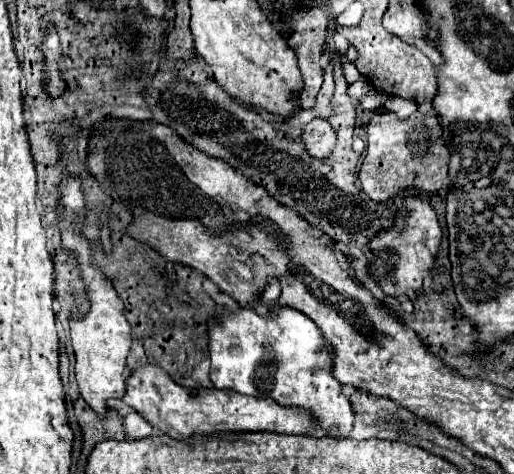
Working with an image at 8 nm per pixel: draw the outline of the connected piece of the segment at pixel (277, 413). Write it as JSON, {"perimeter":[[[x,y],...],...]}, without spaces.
{"perimeter":[[[145,365],[131,373],[127,381],[127,393],[123,397],[127,405],[139,411],[151,425],[157,427],[159,433],[165,433],[175,439],[187,439],[195,433],[215,433],[215,431],[271,431],[271,433],[293,433],[293,435],[309,435],[311,431],[311,413],[303,413],[303,409],[283,409],[283,405],[275,405],[275,401],[259,399],[259,397],[243,397],[241,393],[231,393],[231,389],[205,389],[195,387],[187,389],[177,385],[161,367]]]}

